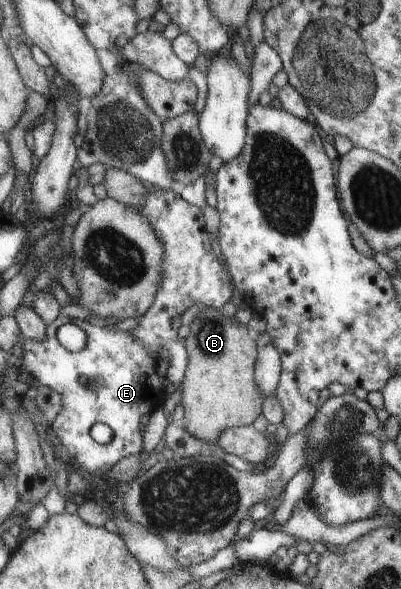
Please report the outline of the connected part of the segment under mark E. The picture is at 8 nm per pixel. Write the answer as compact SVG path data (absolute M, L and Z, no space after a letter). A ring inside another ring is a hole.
M60 316L54 323L47 326L47 336L44 340L35 342L34 340L22 340L22 361L18 364L19 368L30 372L38 385L48 386L60 392L64 400L63 410L51 425L51 434L56 435L70 455L77 463L86 469L91 475L96 475L106 479L107 473L125 457L136 455L144 449L144 435L142 419L144 415L149 415L158 407L166 403L166 393L164 393L164 380L166 374L161 376L162 361L158 354L153 354L130 330L107 328L100 325L99 321L91 319L78 319ZM65 323L77 323L82 329L86 330L89 337L86 349L78 353L68 351L60 341L58 341L58 329ZM92 381L98 381L101 385L99 391L92 389ZM96 423L106 423L113 431L113 437L107 444L100 444L94 441L90 435L90 429Z

